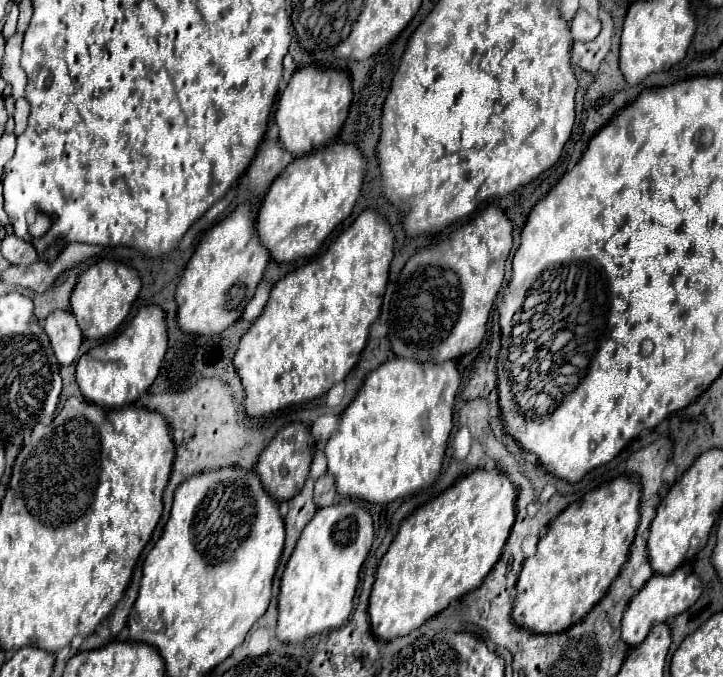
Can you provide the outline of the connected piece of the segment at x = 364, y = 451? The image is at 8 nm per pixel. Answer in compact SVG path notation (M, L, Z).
M390 358L368 374L356 398L342 412L338 434L326 442L328 472L336 480L340 496L360 498L368 502L386 504L396 498L414 494L420 488L430 486L440 474L448 438L454 420L454 400L460 388L460 374L454 360L442 364L418 362L412 358Z

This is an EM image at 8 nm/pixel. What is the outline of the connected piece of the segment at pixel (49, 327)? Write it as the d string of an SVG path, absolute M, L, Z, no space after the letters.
M58 310L52 312L44 320L44 332L50 338L52 350L62 366L68 366L76 360L80 344L82 344L82 332L68 310Z

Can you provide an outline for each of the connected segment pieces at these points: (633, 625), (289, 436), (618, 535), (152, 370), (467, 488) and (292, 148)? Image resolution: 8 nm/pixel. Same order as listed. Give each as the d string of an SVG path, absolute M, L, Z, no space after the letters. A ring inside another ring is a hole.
M676 568L672 574L664 576L664 574L654 574L644 588L630 600L624 618L622 618L622 640L626 640L626 644L636 646L638 642L642 642L648 632L652 630L654 624L658 622L666 622L674 616L678 616L680 612L688 610L702 594L702 582L694 572L686 572L682 568Z
M292 422L284 428L280 428L276 432L276 436L272 438L272 442L262 450L258 464L256 464L256 472L258 472L266 492L270 492L278 502L290 500L294 494L298 494L302 484L308 478L308 472L310 472L310 466L314 460L314 452L316 452L316 442L314 442L308 426L304 426L300 422Z
M620 476L570 504L548 526L536 554L522 566L516 582L518 598L512 610L514 622L538 634L556 634L582 620L608 592L628 560L640 520L638 506L638 476Z
M156 304L144 306L138 314L128 322L128 326L108 344L102 342L90 348L84 356L80 356L76 364L76 382L86 400L106 406L120 408L134 404L142 392L146 392L156 380L166 348L168 348L168 332L166 332L164 310Z
M476 468L474 472L456 480L438 498L414 510L400 524L398 534L378 564L368 606L372 632L382 640L406 636L414 628L422 626L428 618L448 608L454 600L462 598L466 592L476 590L492 566L498 562L514 520L516 488L500 468Z
M304 66L294 72L288 86L280 94L278 110L274 114L278 130L280 130L280 142L288 152L294 152L294 156L304 156L312 152L314 148L322 148L330 144L328 140L334 140L338 130L342 128L348 108L352 102L352 88L350 78L346 72L332 70L332 68L314 68Z

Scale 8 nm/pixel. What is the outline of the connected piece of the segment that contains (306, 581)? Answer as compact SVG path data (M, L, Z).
M342 500L338 504L318 508L318 512L314 514L314 520L310 520L306 530L302 530L302 536L298 538L298 544L282 574L280 596L278 596L278 628L276 628L278 640L302 642L312 634L322 634L330 628L340 628L342 624L346 624L352 612L352 600L358 586L358 574L370 552L372 540L374 540L374 528L372 528L370 512L358 506L356 502Z

